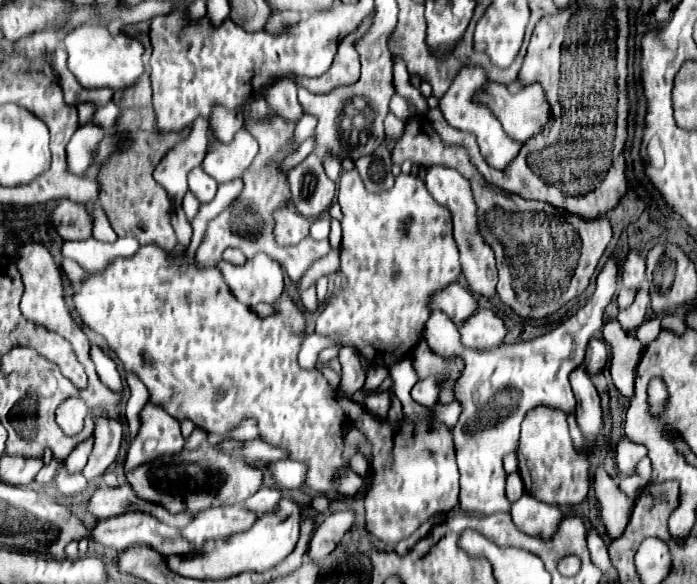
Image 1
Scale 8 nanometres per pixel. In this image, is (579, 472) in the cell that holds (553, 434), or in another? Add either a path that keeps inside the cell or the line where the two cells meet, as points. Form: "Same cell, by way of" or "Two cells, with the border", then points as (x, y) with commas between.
Same cell, by way of (569, 452)

